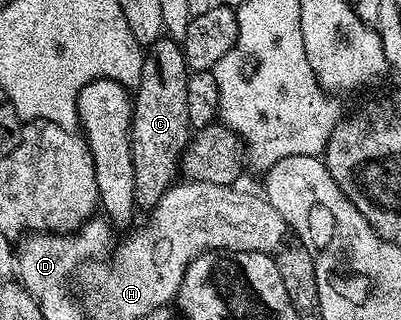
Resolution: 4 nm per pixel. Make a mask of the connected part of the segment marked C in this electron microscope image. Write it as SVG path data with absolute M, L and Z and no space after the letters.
M161 38L149 44L142 56L140 82L132 100L131 155L134 164L134 194L142 209L151 210L166 194L168 188L177 183L180 158L188 148L190 125L186 114L186 82L190 69L184 57L183 47L177 41Z

